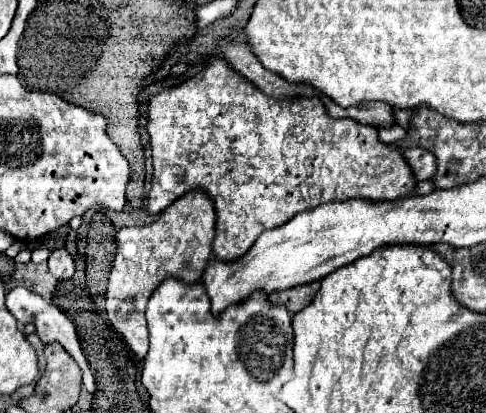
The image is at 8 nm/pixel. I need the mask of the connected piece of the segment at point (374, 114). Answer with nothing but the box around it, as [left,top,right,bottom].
[319,95,393,127]

